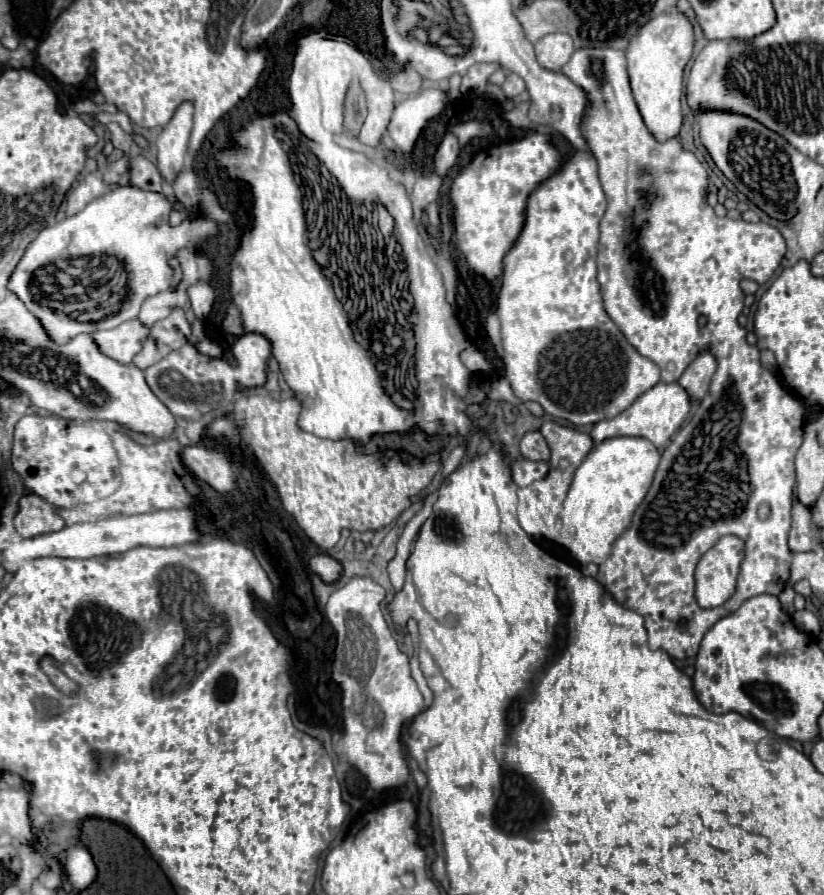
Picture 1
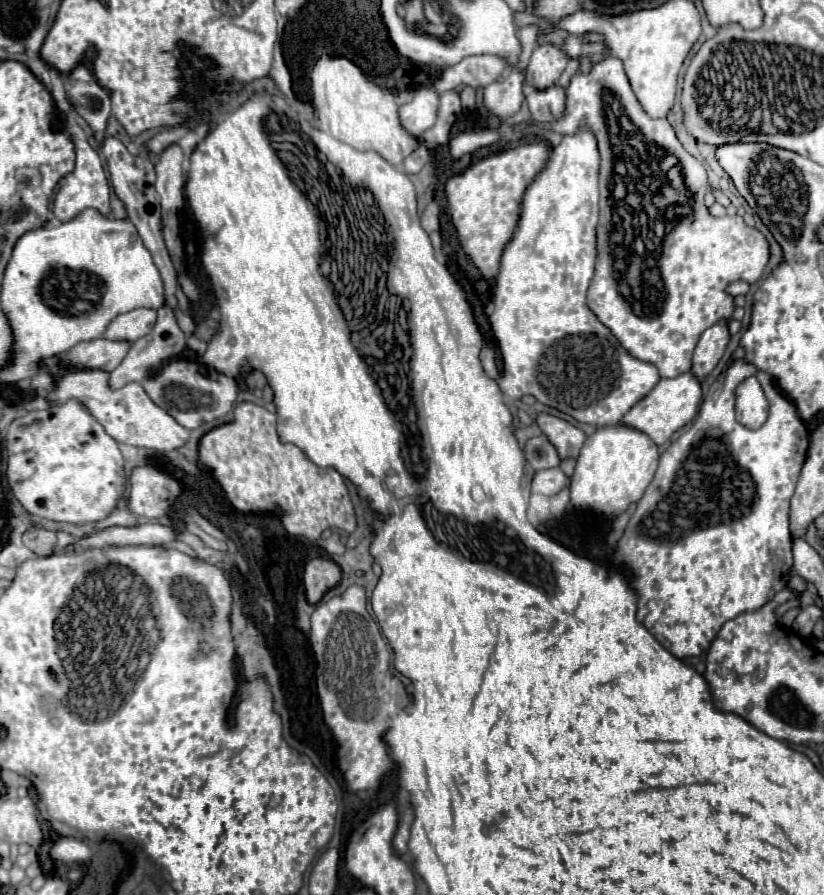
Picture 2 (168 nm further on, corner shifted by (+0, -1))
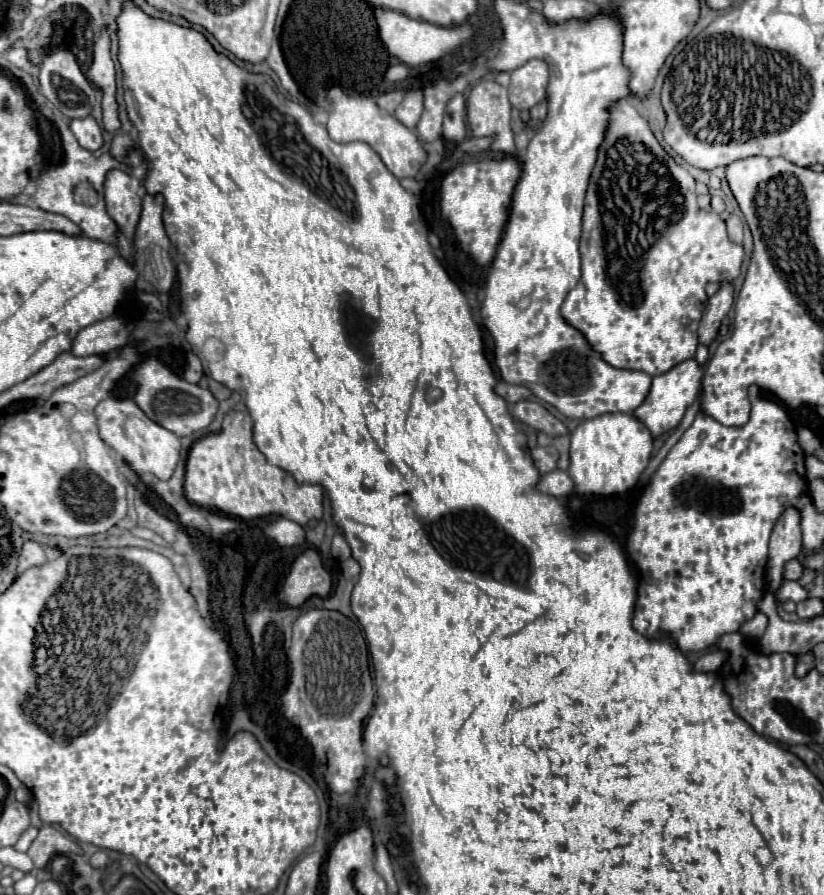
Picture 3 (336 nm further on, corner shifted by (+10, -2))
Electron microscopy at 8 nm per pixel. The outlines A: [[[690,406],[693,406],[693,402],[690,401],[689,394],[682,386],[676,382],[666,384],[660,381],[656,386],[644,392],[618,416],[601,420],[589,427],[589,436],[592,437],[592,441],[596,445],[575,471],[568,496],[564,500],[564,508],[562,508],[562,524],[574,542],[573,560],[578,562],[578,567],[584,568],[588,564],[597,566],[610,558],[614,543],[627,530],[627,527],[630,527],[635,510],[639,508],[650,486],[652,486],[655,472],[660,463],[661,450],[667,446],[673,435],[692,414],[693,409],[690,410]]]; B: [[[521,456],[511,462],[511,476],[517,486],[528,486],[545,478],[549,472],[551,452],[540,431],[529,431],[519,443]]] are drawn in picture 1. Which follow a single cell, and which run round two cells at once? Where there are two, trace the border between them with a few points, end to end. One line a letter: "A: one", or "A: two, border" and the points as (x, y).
A: two, border (596, 444), (604, 438), (628, 434), (630, 436), (645, 437), (660, 450)
B: two, border (521, 456), (531, 460), (548, 462)

